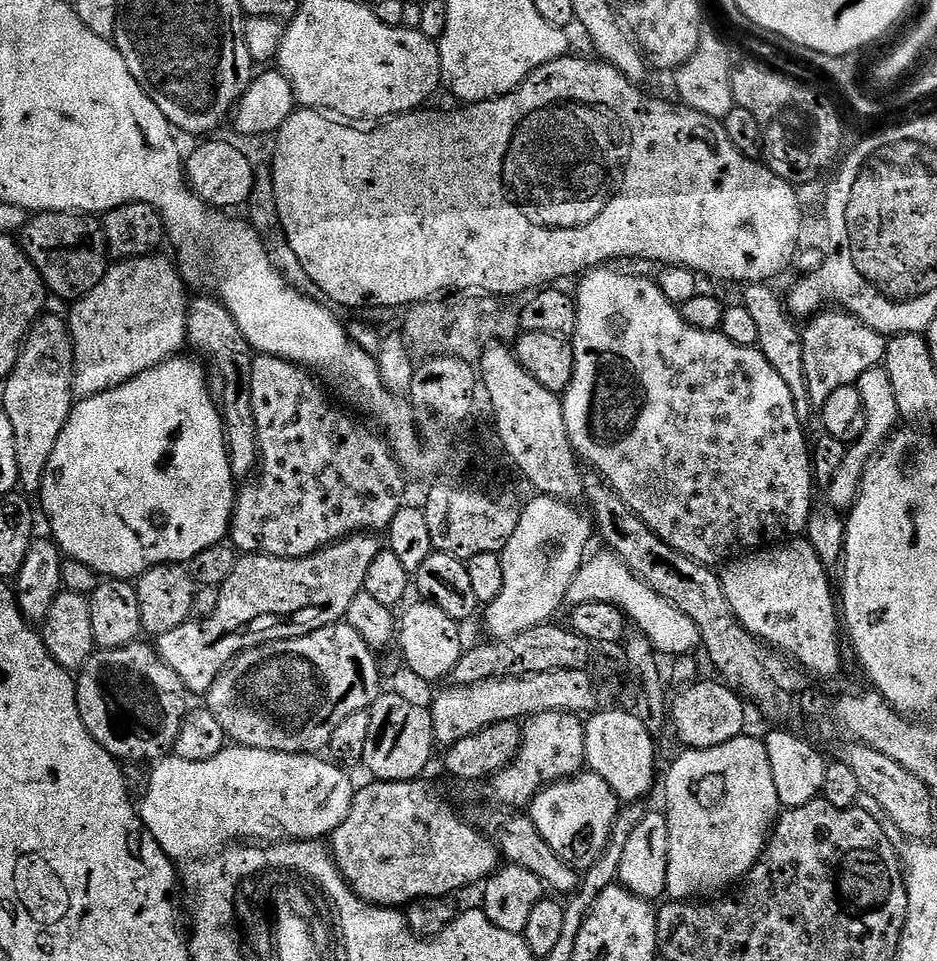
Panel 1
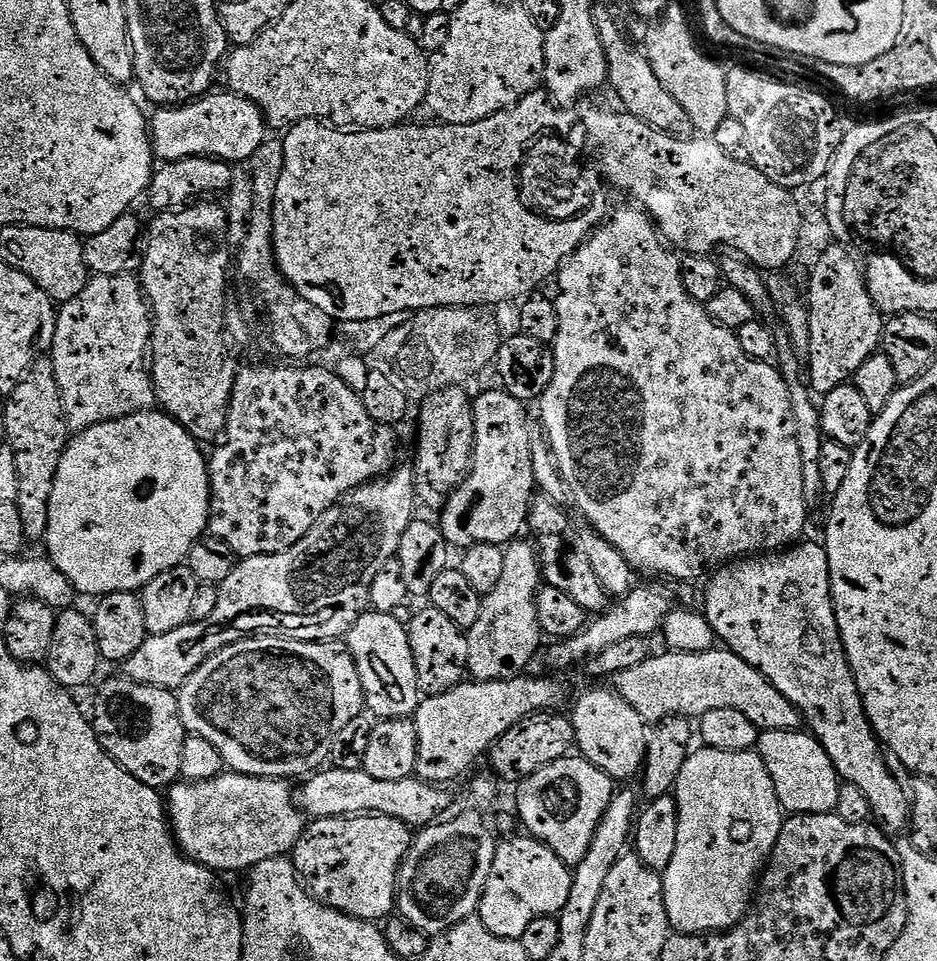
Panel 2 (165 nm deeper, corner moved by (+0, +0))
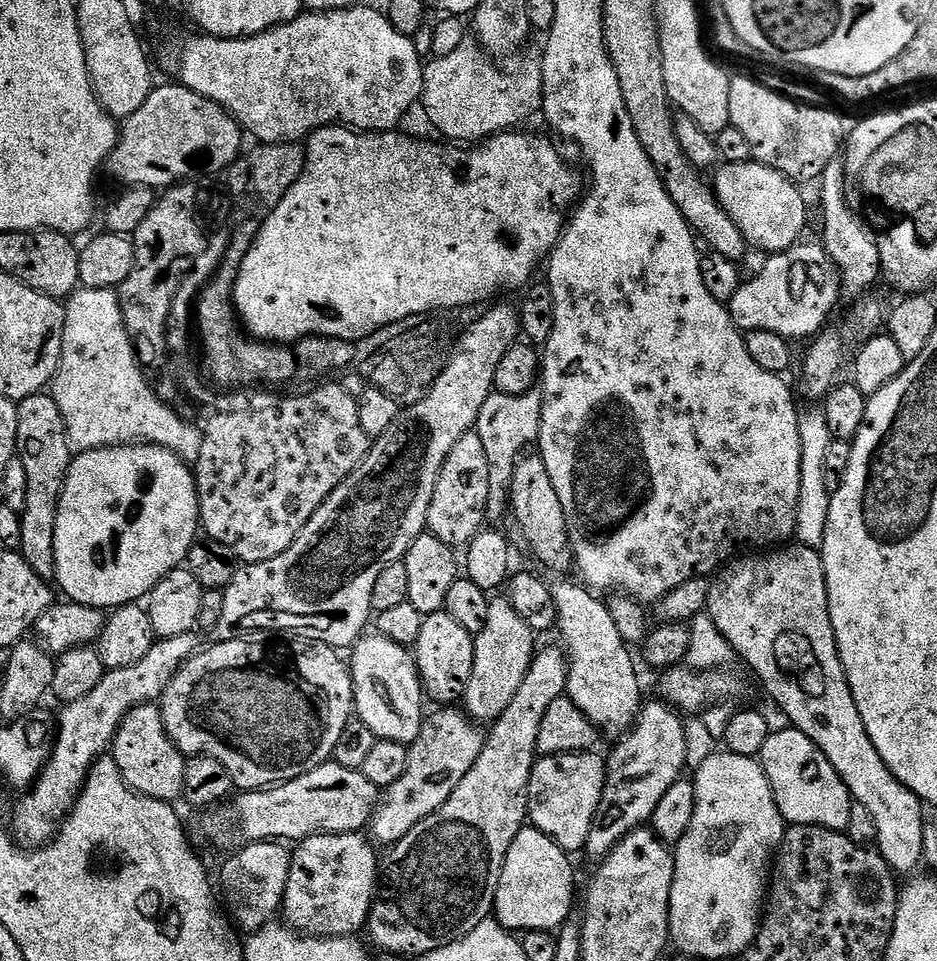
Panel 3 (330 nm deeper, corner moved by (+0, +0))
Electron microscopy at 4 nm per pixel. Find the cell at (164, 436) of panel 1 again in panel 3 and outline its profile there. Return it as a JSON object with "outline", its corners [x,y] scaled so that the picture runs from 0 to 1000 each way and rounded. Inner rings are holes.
{"outline":[[[132,462],[129,466],[106,466],[95,470],[86,470],[78,478],[73,487],[73,496],[68,498],[68,509],[62,522],[62,535],[58,547],[58,585],[60,586],[59,607],[69,616],[72,623],[79,629],[106,633],[108,635],[123,635],[133,629],[144,629],[153,625],[187,591],[193,590],[201,582],[201,574],[211,562],[213,548],[213,523],[206,488],[191,472],[177,468],[168,462]]]}

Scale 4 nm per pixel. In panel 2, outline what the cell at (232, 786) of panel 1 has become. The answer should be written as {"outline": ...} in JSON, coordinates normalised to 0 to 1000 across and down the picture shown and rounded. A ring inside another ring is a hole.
{"outline":[[[240,802],[226,812],[189,814],[178,821],[184,869],[203,895],[232,909],[264,908],[288,893],[306,892],[322,872],[327,849],[307,812]]]}

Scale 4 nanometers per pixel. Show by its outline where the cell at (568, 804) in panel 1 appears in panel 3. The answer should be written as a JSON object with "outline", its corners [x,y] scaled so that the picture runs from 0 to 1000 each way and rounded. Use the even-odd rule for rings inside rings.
{"outline":[[[635,781],[576,787],[566,805],[564,853],[567,861],[588,872],[601,887],[622,888],[645,825],[647,791]]]}

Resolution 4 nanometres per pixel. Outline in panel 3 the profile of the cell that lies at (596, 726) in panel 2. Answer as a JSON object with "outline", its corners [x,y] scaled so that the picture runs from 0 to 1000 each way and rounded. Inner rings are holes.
{"outline":[[[602,604],[599,608],[590,607],[587,612],[593,632],[592,652],[598,656],[597,669],[604,680],[604,723],[644,765],[646,762],[652,768],[661,768],[673,762],[685,736],[683,703],[674,688],[676,675],[667,670],[664,660],[660,660],[652,632],[644,629],[640,625],[644,623],[626,611],[615,608]]]}

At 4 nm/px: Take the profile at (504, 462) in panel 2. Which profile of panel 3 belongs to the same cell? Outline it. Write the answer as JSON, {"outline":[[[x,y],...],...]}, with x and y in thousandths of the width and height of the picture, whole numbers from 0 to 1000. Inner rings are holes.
{"outline":[[[569,406],[556,412],[541,412],[526,407],[523,414],[519,414],[519,422],[508,436],[506,446],[508,453],[514,456],[514,465],[519,468],[523,481],[523,518],[521,519],[521,536],[528,539],[544,529],[544,513],[551,482],[557,478],[564,466],[573,461],[578,443],[578,422],[581,413],[575,407]]]}

